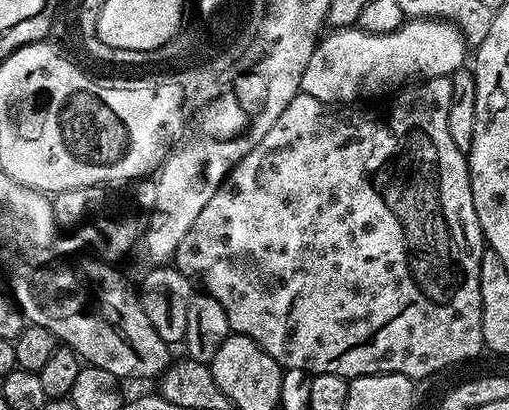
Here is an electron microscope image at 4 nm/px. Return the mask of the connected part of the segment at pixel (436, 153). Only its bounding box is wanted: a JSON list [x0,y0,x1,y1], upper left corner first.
[173,77,485,379]

